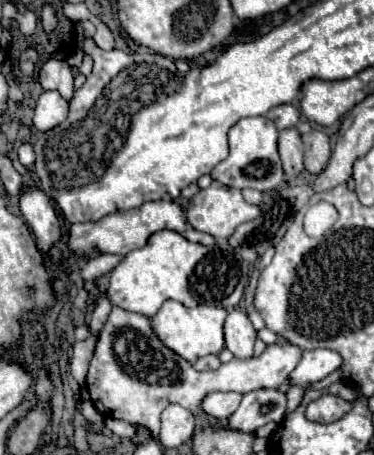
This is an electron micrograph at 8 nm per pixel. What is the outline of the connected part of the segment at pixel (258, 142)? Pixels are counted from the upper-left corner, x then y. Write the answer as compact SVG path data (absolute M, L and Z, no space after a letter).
M265 116L241 118L229 130L229 156L211 170L211 178L233 188L255 188L255 190L273 190L283 182L281 158L277 154L277 128Z

